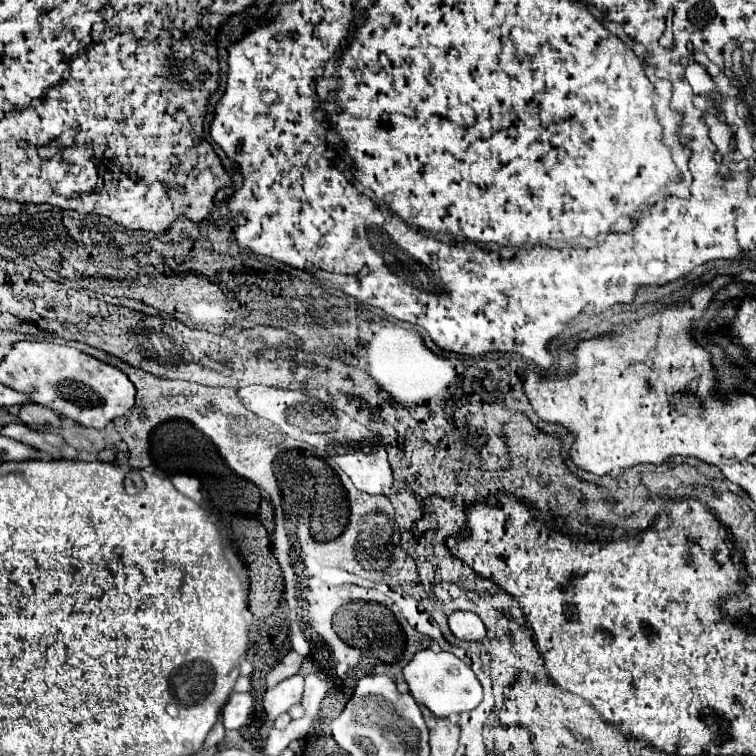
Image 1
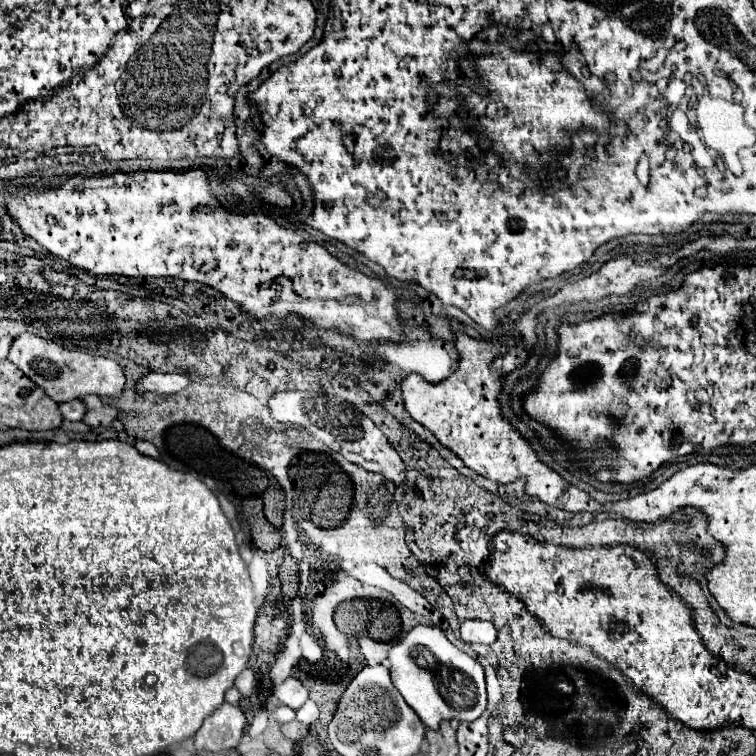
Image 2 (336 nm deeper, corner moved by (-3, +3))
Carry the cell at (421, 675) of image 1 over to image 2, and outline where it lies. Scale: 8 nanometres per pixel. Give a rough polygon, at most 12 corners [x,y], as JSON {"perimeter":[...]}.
{"perimeter":[[439,626],[389,650],[393,686],[427,728],[487,708],[483,666]]}

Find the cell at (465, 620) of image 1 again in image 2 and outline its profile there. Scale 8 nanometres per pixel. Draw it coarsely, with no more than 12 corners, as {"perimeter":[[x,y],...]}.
{"perimeter":[[465,620],[461,638],[465,642],[493,644],[497,628],[483,620]]}

